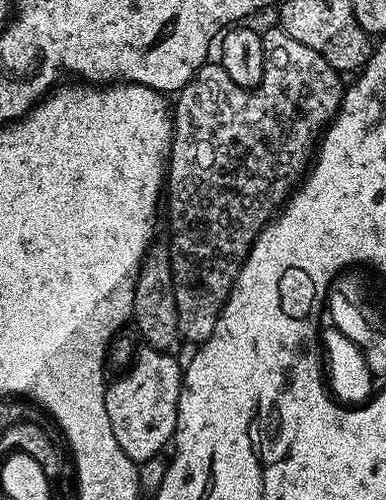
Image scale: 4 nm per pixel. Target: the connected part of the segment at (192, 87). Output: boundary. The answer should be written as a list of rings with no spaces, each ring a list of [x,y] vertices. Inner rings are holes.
[[[296,41],[296,59],[292,59],[292,71],[288,67],[280,67],[280,63],[272,63],[272,51],[276,47],[265,47],[268,57],[264,60],[264,76],[257,87],[251,89],[234,85],[230,77],[223,71],[219,62],[209,61],[196,70],[196,75],[186,86],[178,92],[177,103],[174,103],[174,130],[172,132],[172,153],[170,156],[170,190],[175,196],[176,210],[180,211],[180,223],[176,223],[176,270],[173,271],[174,298],[177,302],[178,329],[181,340],[189,339],[192,345],[199,345],[209,339],[214,333],[218,317],[228,300],[228,294],[236,283],[240,266],[252,243],[260,235],[260,231],[270,220],[276,218],[283,208],[287,198],[294,188],[301,182],[302,176],[307,172],[314,159],[314,152],[323,136],[324,128],[331,123],[336,110],[344,100],[345,84],[340,84],[341,72],[335,71],[325,59],[314,49]]]

